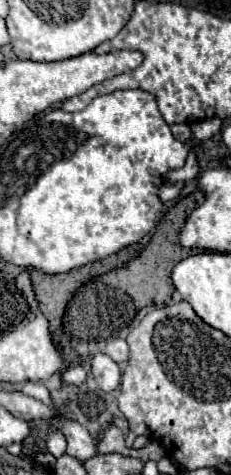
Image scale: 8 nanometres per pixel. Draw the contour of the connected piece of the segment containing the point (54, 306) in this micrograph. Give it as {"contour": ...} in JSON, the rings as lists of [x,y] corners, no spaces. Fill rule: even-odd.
{"contour":[[[131,247],[123,249],[103,261],[83,265],[79,269],[73,269],[71,273],[63,275],[43,275],[39,271],[31,273],[35,297],[43,309],[43,315],[49,319],[49,329],[61,329],[61,315],[65,313],[65,305],[73,297],[73,293],[87,283],[89,279],[103,275],[111,269],[117,269],[125,265],[131,257]]]}

